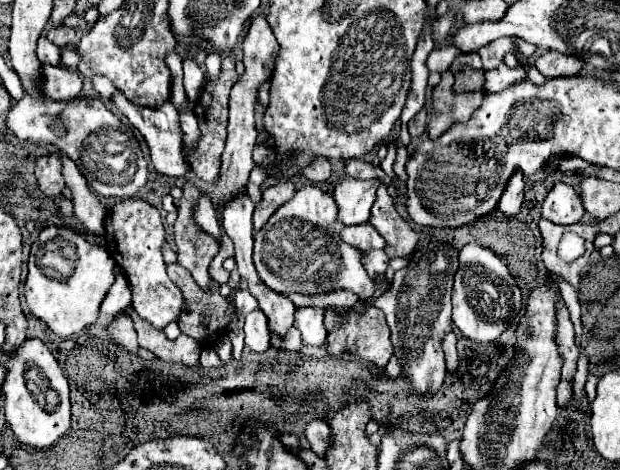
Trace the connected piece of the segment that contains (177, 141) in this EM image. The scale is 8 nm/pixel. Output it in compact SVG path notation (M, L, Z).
M120 91L112 97L112 101L128 117L128 121L144 135L144 139L146 139L146 143L150 147L150 159L152 159L154 169L158 173L166 175L166 177L172 177L172 179L186 177L186 173L190 171L190 165L188 165L188 161L184 157L184 151L182 151L182 129L180 129L180 121L178 121L176 107L170 101L166 101L160 107L132 105L126 97L122 97Z

